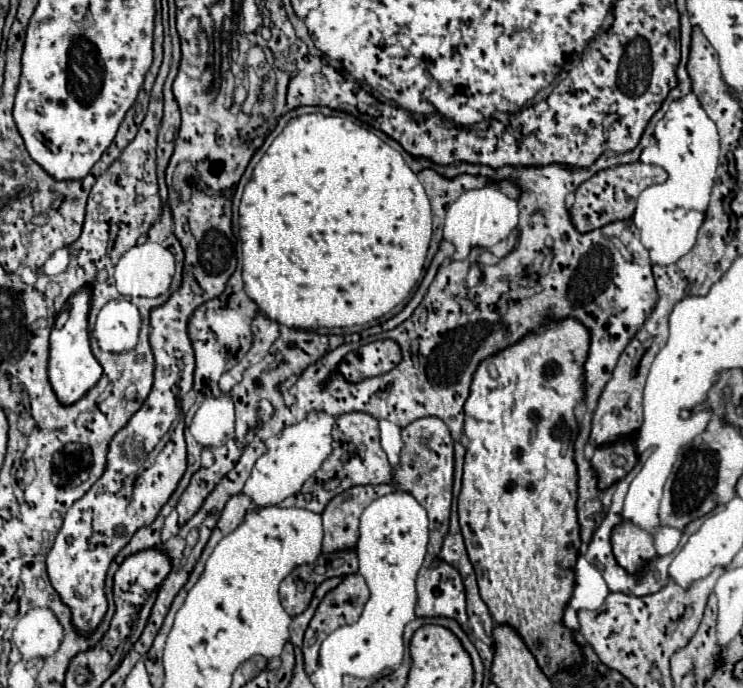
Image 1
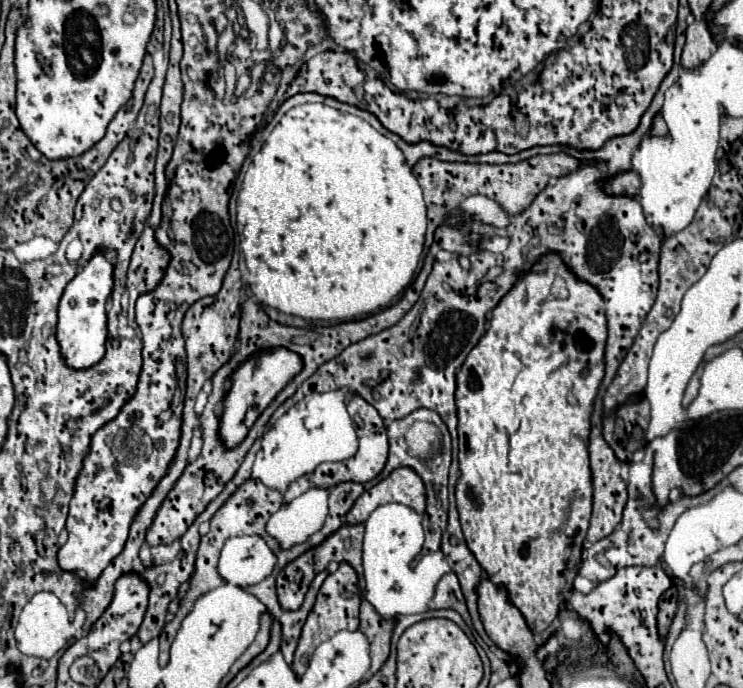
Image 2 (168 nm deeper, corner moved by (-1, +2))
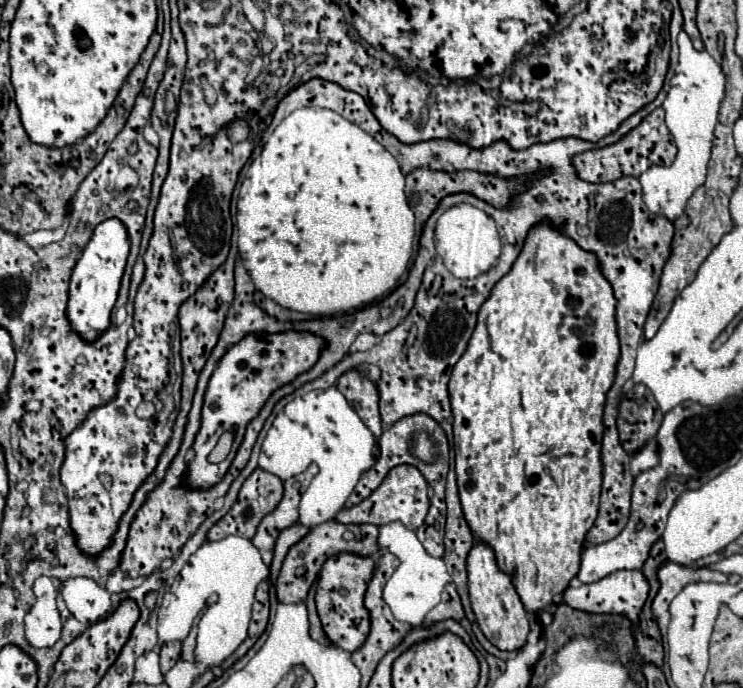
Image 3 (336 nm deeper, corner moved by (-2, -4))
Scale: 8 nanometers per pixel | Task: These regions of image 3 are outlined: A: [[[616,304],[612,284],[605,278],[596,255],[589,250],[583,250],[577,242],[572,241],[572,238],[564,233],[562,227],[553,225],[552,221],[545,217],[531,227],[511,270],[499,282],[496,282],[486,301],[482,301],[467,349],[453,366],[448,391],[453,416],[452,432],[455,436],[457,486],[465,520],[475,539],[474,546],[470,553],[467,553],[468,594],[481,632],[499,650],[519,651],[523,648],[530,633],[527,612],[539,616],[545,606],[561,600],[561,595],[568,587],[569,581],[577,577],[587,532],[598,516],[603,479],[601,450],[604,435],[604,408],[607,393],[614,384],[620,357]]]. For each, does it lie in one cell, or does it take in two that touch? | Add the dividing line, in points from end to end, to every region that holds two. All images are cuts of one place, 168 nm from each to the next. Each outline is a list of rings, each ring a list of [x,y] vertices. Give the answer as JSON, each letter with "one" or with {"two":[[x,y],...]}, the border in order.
{"A":{"two":[[475,540],[483,541],[492,549],[498,566],[510,577],[522,605],[528,610]]}}

